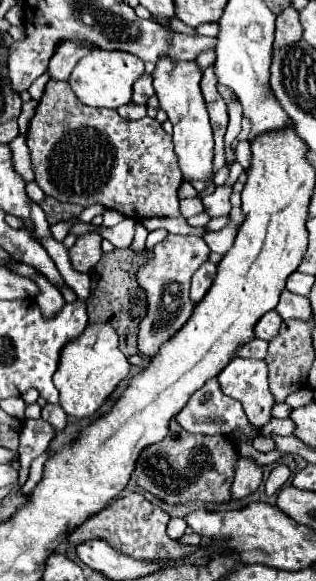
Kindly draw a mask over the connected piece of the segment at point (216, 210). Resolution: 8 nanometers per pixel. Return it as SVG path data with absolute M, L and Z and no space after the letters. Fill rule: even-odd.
M217 186L217 190L209 196L203 198L203 206L205 206L205 214L209 214L209 218L217 218L217 216L227 216L231 210L231 188L227 186Z

